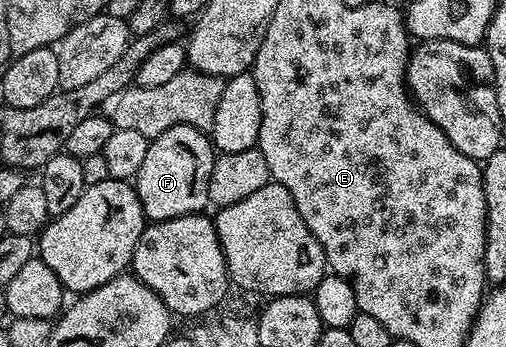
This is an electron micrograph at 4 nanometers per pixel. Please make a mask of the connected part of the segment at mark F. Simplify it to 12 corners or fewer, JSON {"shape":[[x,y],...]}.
{"shape":[[190,124],[151,139],[134,179],[145,219],[201,213],[216,155]]}

